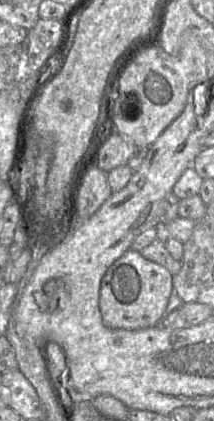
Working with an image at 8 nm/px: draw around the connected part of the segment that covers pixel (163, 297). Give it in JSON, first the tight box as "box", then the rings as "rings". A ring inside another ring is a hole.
{"box":[99,249,174,330],"rings":[[[128,249],[104,274],[99,293],[99,308],[104,325],[111,329],[136,330],[156,326],[174,291],[173,276],[162,265]]]}

